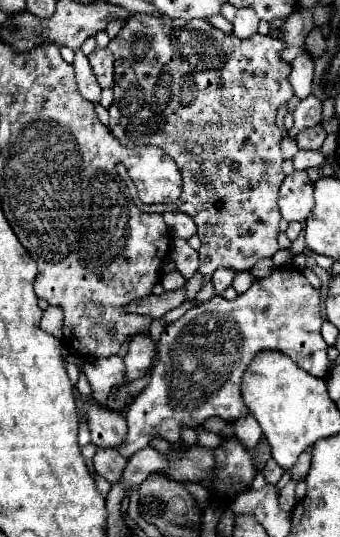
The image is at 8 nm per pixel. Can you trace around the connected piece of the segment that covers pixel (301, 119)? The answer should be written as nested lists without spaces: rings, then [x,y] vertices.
[[[309,95],[307,99],[303,99],[297,105],[297,109],[293,111],[293,117],[295,117],[295,123],[293,123],[291,131],[289,131],[291,137],[295,137],[299,131],[303,131],[303,129],[307,129],[311,125],[319,125],[323,121],[323,117],[321,117],[321,101],[317,97]]]

